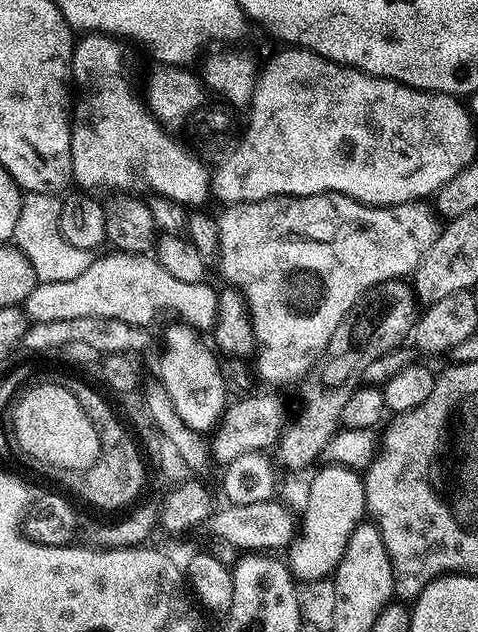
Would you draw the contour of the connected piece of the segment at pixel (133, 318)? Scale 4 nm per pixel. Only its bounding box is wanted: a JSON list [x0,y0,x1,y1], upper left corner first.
[23,252,217,332]

